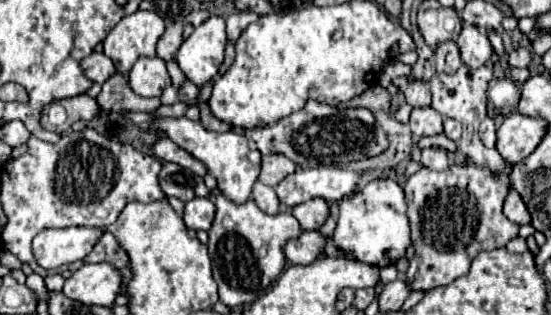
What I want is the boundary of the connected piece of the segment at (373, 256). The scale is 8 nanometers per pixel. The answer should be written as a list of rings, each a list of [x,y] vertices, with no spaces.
[[[380,178],[366,184],[356,194],[356,198],[342,202],[332,240],[334,246],[346,254],[348,260],[372,264],[378,268],[396,264],[406,254],[406,248],[412,244],[402,186],[390,178]]]

